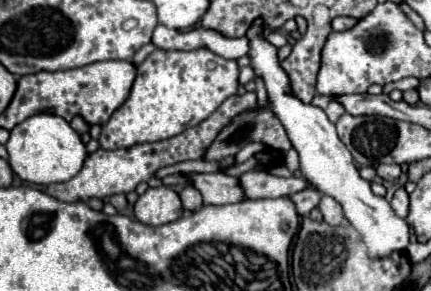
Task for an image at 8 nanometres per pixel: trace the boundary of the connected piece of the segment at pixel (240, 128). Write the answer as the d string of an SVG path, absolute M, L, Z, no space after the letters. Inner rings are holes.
M262 105L262 107L252 107L248 111L238 113L236 117L230 119L230 123L216 135L216 139L212 141L212 145L206 149L204 159L206 161L222 161L226 157L234 157L244 145L248 143L264 143L266 147L278 149L282 153L286 153L290 149L290 139L286 135L286 129L282 127L282 123L278 121L278 117L274 115L274 111L270 109L270 105Z

